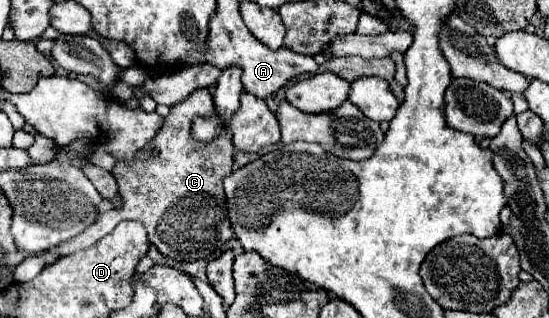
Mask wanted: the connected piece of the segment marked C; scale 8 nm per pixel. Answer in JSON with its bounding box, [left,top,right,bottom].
[55,89,235,261]

